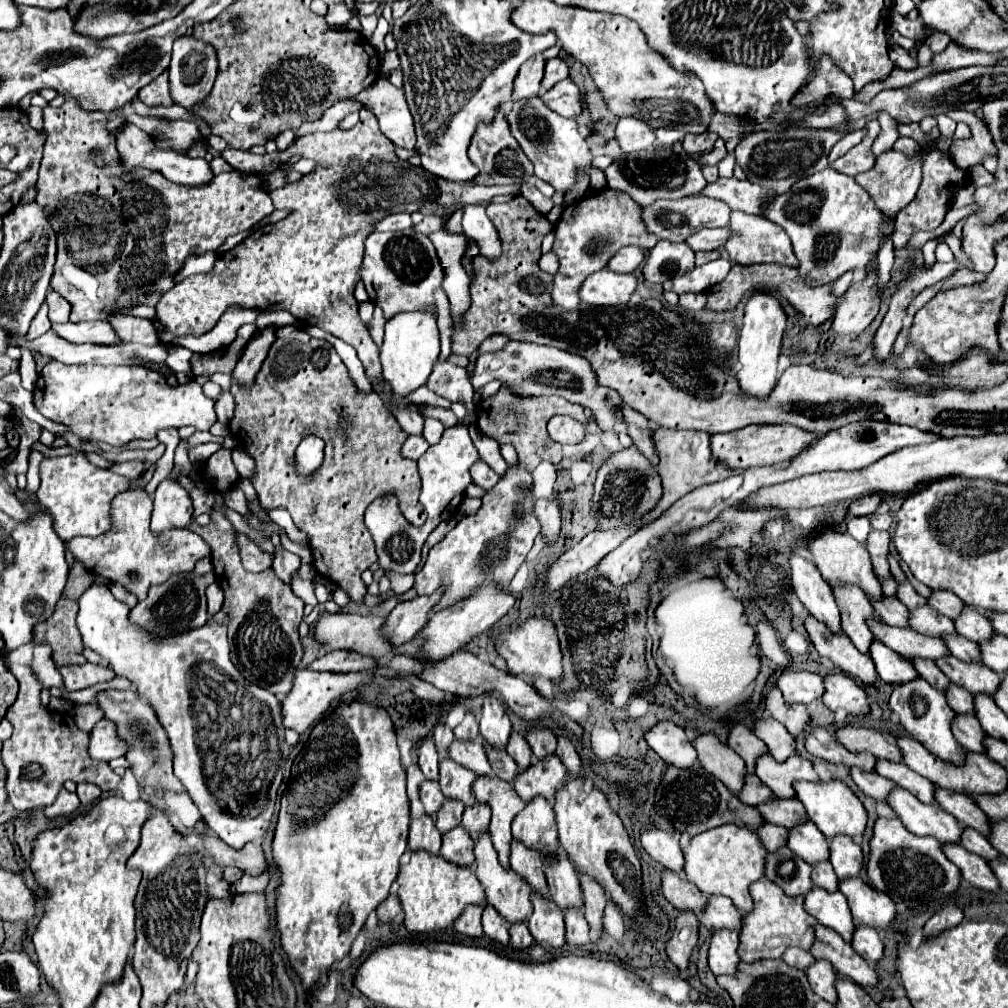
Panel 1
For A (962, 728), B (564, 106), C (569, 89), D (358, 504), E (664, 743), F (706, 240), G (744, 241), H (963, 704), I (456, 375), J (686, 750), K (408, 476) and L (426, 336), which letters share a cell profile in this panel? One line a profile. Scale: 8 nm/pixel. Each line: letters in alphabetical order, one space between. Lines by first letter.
A
B C
D K
E J
F
G
H
I
L

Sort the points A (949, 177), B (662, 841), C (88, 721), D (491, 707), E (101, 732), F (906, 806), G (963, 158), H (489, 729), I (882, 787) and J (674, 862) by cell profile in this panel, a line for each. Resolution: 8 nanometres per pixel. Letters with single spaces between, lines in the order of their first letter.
A
B J
C
D H
E
F
G
I

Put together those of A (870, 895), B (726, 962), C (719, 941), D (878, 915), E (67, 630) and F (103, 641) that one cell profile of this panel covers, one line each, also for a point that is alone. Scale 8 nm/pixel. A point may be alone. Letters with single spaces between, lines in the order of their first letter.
A D
B C
E
F

